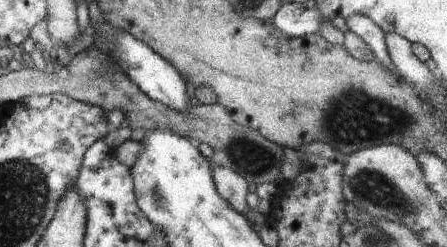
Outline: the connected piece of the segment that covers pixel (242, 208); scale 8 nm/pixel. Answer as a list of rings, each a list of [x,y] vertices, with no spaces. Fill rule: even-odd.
[[[216,167],[215,170],[215,185],[219,195],[240,215],[244,215],[248,219],[247,214],[251,208],[246,203],[246,194],[249,192],[249,184],[246,179],[228,167]]]

